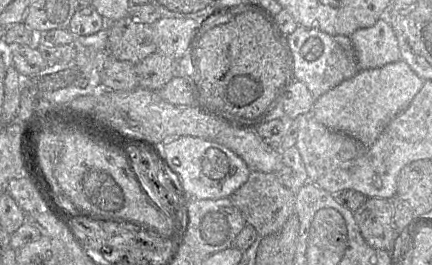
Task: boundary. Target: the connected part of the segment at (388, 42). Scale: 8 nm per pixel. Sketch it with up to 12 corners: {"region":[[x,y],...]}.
{"region":[[384,17],[349,37],[358,70],[401,60]]}

